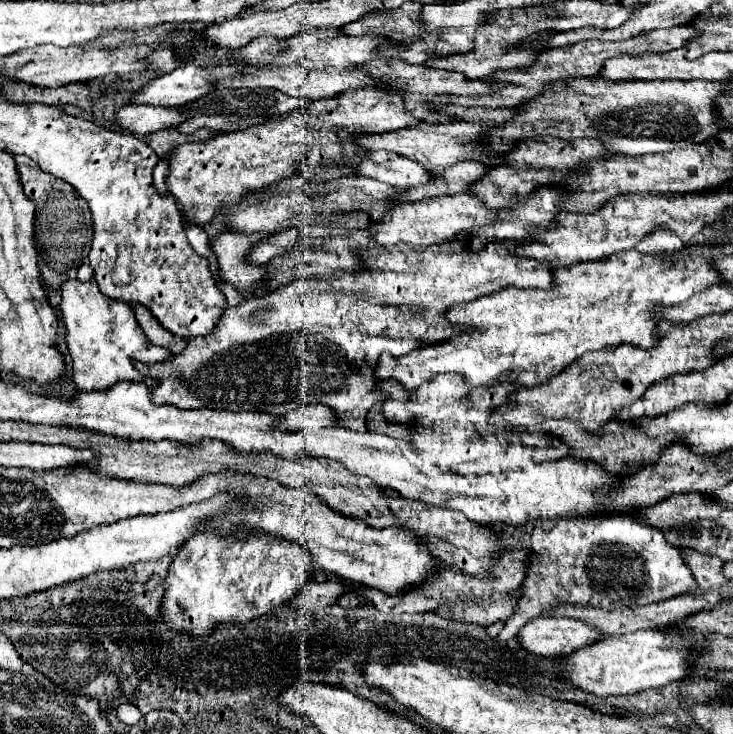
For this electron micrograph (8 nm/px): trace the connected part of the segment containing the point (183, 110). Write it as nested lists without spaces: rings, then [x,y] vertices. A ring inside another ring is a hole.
[[[125,105],[117,113],[117,123],[135,133],[153,133],[165,127],[175,127],[187,119],[187,107],[151,107],[151,105]]]

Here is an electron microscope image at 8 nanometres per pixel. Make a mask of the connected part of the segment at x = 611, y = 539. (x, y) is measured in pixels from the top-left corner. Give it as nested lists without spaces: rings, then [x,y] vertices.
[[[629,517],[537,521],[531,533],[531,551],[531,563],[523,581],[525,591],[519,599],[519,615],[505,623],[505,629],[497,637],[499,641],[515,637],[519,627],[531,617],[541,617],[555,603],[617,611],[659,603],[697,589],[681,553],[669,541],[665,543],[665,535]]]

